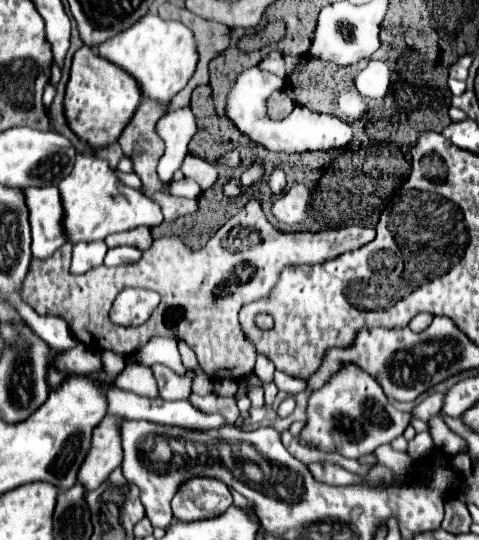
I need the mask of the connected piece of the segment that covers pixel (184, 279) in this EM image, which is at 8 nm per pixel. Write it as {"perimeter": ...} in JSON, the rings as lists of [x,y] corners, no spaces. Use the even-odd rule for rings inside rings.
{"perimeter":[[[251,198],[231,220],[227,220],[219,232],[201,248],[189,250],[179,238],[159,238],[149,250],[143,252],[139,262],[107,268],[99,266],[83,276],[69,272],[71,244],[65,242],[47,260],[31,260],[29,274],[23,282],[23,298],[33,306],[37,314],[61,316],[67,320],[75,338],[87,348],[93,342],[101,350],[111,350],[121,356],[131,356],[137,348],[143,348],[155,334],[169,336],[187,342],[197,354],[199,368],[207,376],[241,380],[253,374],[255,348],[243,338],[237,314],[241,306],[269,296],[279,272],[289,264],[319,264],[331,260],[347,250],[361,248],[375,238],[375,230],[369,226],[347,226],[339,230],[321,232],[281,232],[273,228],[261,210],[261,200]],[[129,286],[149,288],[161,294],[161,302],[153,316],[133,328],[115,326],[109,320],[109,308],[115,296]]]}

